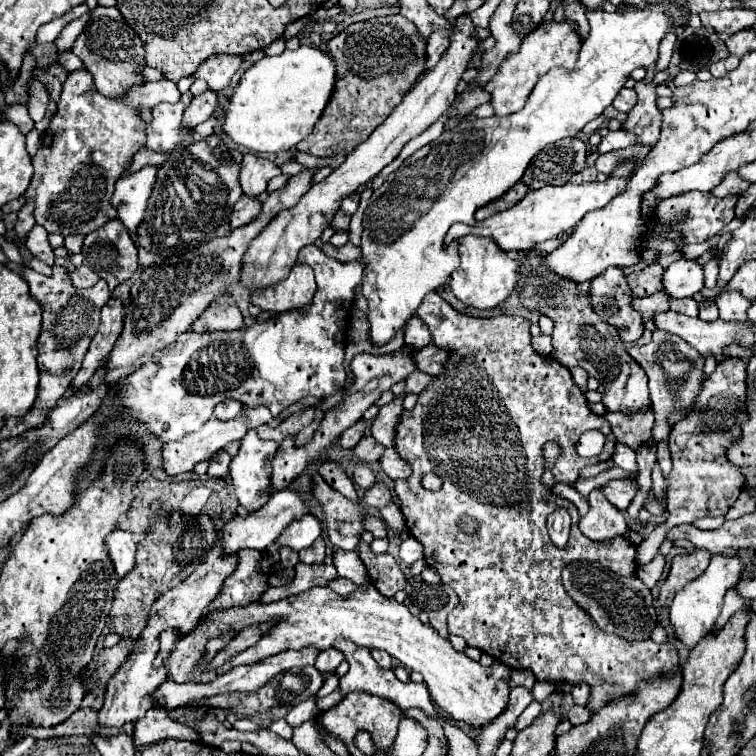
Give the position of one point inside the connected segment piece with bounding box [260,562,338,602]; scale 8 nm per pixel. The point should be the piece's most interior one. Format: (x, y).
(307, 576)

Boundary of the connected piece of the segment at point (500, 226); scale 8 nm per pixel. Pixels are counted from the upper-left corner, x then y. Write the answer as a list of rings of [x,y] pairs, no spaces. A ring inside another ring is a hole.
[[[606,178],[604,182],[582,182],[582,184],[564,184],[564,186],[544,186],[540,190],[530,190],[516,206],[510,210],[498,212],[482,222],[476,222],[476,226],[456,224],[448,230],[446,242],[452,242],[464,234],[474,236],[490,236],[496,240],[496,244],[504,252],[516,252],[516,250],[530,250],[536,244],[544,240],[552,240],[558,236],[564,236],[574,230],[574,226],[584,218],[586,212],[594,208],[606,206],[614,196],[622,194],[626,190],[630,178]]]

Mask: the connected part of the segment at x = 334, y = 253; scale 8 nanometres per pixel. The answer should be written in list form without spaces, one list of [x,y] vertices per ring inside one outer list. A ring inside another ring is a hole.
[[[328,242],[328,244],[322,246],[322,250],[324,250],[330,258],[336,258],[336,260],[340,260],[340,262],[352,262],[352,260],[360,260],[360,258],[362,258],[362,256],[360,256],[360,248],[354,246],[352,242],[344,244],[342,248],[336,248],[336,246],[332,246],[332,244]]]

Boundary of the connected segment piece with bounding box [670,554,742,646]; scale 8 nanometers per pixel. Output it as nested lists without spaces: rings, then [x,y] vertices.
[[[716,554],[716,556],[712,556],[706,572],[676,594],[674,602],[670,604],[670,622],[676,628],[676,636],[686,646],[694,646],[696,642],[700,642],[700,638],[704,638],[712,630],[712,626],[722,610],[726,590],[728,590],[728,586],[732,588],[740,580],[740,574],[742,574],[742,560],[738,554],[734,554],[734,556]]]

